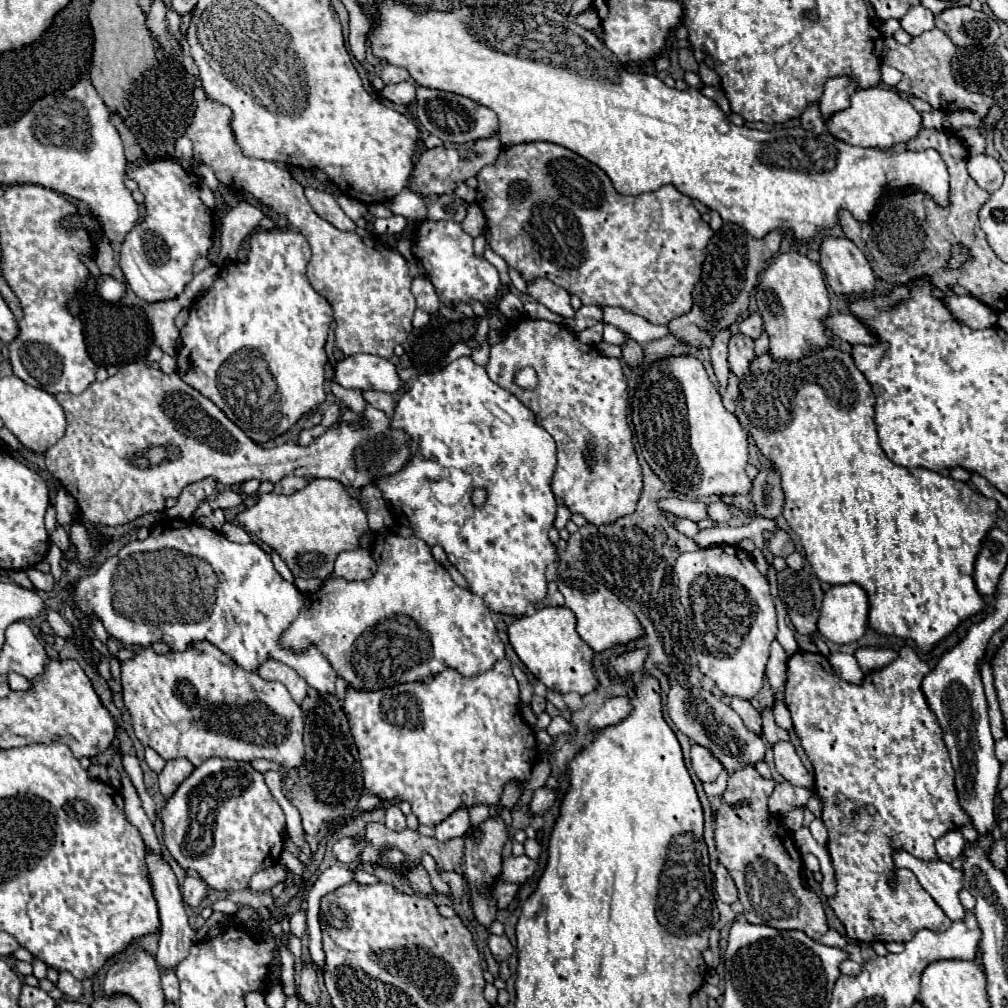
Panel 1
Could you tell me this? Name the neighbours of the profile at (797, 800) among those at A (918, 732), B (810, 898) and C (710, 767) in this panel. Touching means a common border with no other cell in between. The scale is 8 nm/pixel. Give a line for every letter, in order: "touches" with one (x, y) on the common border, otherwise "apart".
A: touches (816, 789)
B: touches (767, 801)
C: apart

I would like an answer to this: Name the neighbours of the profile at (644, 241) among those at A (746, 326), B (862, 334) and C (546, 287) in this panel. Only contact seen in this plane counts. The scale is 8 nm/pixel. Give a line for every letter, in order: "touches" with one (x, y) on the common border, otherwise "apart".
A: apart
B: apart
C: touches (552, 282)

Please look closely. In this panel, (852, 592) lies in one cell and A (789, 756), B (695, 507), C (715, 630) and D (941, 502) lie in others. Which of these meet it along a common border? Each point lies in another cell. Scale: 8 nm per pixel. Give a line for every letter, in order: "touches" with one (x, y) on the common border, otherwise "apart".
A: apart
B: apart
C: apart
D: touches (865, 594)

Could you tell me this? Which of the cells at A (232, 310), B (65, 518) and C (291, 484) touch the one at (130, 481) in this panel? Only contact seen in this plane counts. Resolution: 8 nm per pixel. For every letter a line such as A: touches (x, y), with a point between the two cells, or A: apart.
A: touches (218, 407)
B: touches (73, 498)
C: touches (291, 475)

